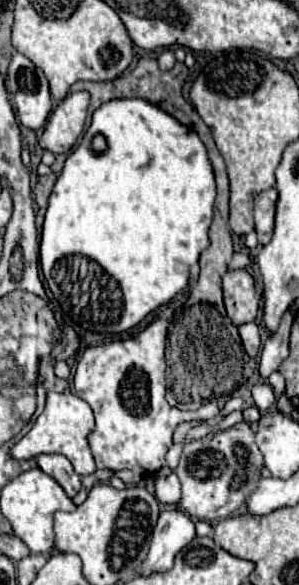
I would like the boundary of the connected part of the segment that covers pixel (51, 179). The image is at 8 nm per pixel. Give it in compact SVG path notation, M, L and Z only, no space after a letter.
M55 173L37 179L37 185L35 185L33 193L35 193L35 203L39 205L39 209L45 209L45 207L47 207L47 199L49 199L49 195L51 195L51 191L53 191L55 179L57 179Z

